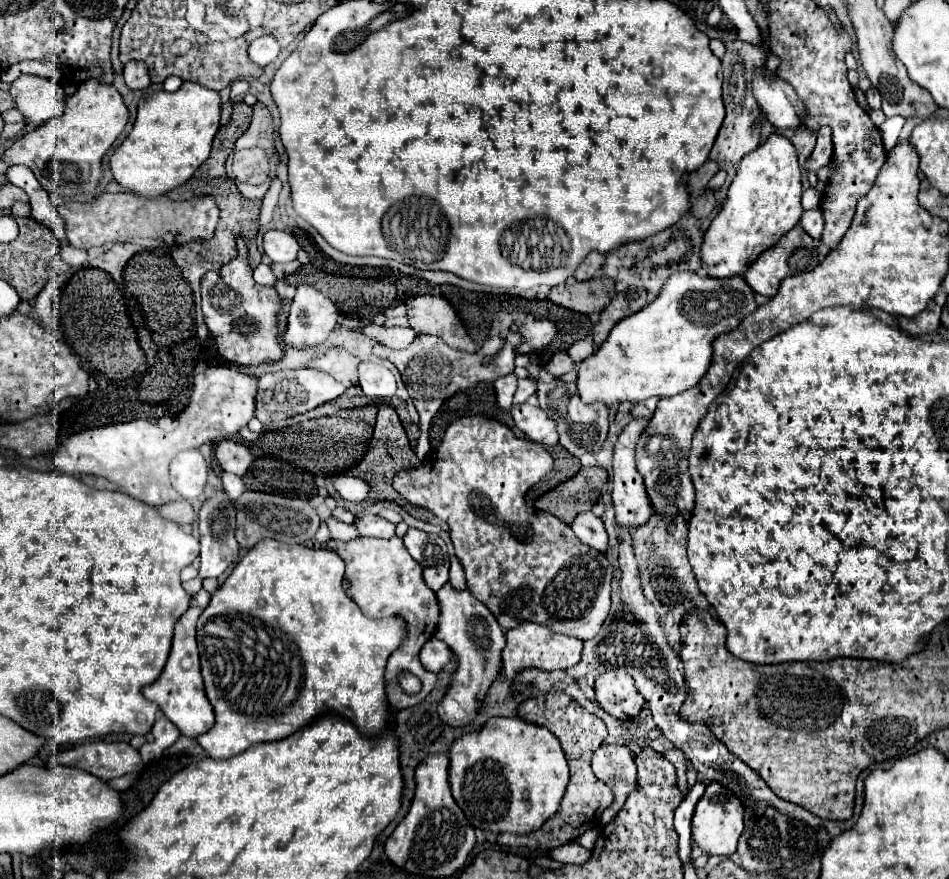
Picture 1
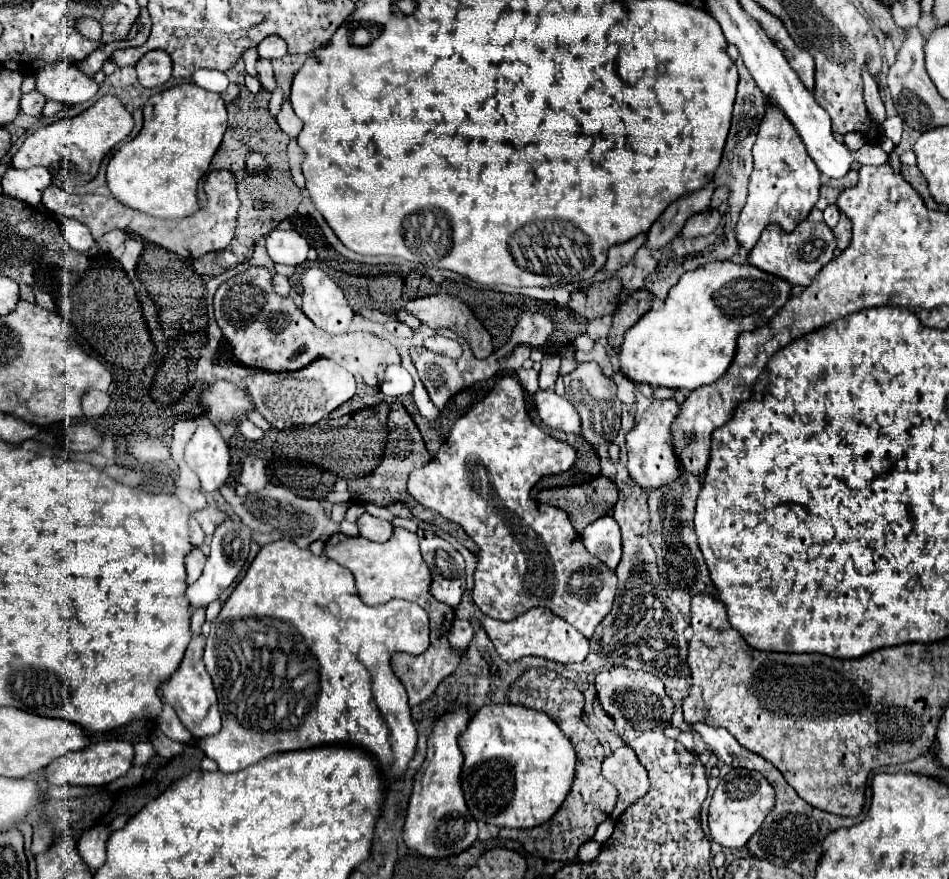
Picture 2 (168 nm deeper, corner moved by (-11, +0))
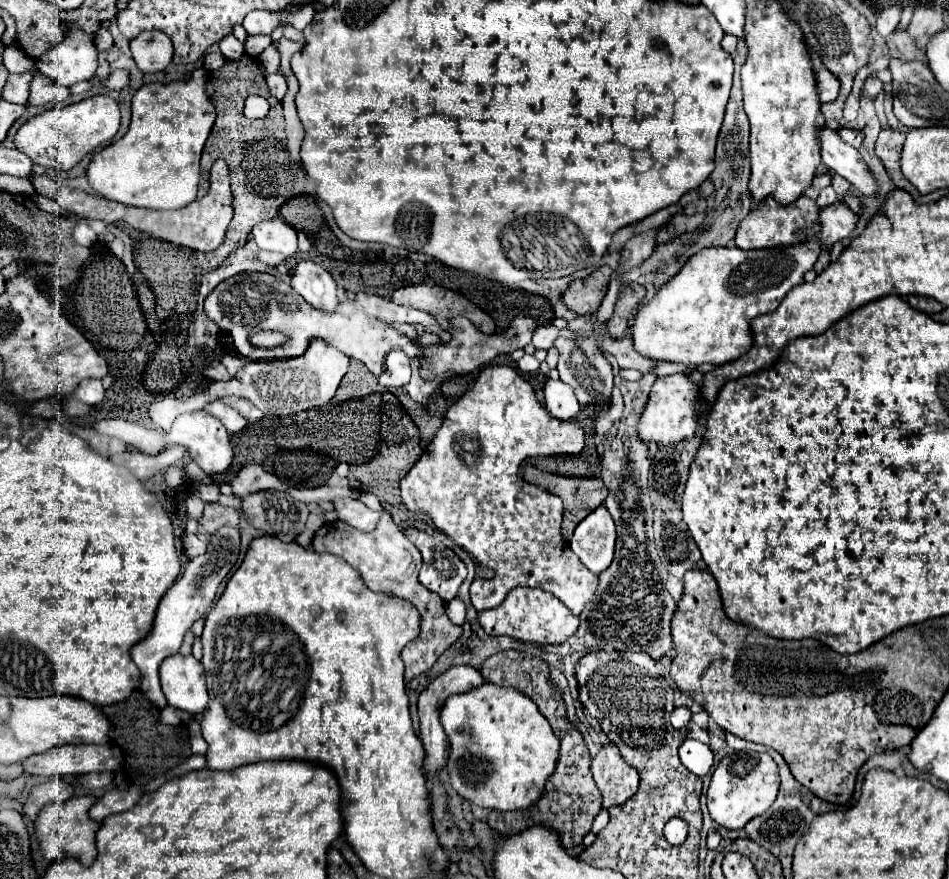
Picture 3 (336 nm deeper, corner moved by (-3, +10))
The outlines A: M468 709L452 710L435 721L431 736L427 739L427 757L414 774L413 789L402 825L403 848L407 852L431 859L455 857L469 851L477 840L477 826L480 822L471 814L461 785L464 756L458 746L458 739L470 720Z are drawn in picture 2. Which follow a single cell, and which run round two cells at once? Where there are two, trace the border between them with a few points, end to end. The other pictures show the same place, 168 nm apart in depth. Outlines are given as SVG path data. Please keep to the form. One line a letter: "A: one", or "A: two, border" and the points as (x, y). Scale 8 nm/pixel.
A: one

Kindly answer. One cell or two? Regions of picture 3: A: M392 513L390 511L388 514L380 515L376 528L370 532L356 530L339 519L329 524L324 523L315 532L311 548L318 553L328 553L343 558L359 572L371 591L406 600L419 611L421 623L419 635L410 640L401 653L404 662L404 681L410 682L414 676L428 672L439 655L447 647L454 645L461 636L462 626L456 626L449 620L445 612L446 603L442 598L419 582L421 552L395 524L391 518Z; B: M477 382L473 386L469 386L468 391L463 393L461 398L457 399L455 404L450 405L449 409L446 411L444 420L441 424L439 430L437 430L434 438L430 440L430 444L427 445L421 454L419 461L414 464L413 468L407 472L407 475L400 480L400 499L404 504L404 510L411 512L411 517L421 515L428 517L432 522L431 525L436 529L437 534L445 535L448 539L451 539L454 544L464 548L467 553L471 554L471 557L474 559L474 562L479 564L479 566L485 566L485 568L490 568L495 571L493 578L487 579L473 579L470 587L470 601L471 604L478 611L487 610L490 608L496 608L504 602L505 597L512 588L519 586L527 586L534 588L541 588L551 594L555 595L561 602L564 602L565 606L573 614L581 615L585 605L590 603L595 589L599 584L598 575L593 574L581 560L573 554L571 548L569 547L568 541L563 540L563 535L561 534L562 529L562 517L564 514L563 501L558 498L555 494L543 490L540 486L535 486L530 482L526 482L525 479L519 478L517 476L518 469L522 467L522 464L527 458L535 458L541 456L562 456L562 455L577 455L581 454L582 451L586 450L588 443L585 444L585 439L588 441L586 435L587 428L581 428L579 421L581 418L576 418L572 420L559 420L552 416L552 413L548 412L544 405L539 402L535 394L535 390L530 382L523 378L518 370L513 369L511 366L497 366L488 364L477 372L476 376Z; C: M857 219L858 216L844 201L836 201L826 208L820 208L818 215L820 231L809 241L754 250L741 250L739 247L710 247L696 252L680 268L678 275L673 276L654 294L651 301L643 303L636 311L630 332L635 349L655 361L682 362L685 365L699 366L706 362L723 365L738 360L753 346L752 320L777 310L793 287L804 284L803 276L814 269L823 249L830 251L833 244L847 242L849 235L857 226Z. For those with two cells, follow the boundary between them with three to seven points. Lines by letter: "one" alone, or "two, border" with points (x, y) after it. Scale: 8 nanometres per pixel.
A: one
B: one
C: one

